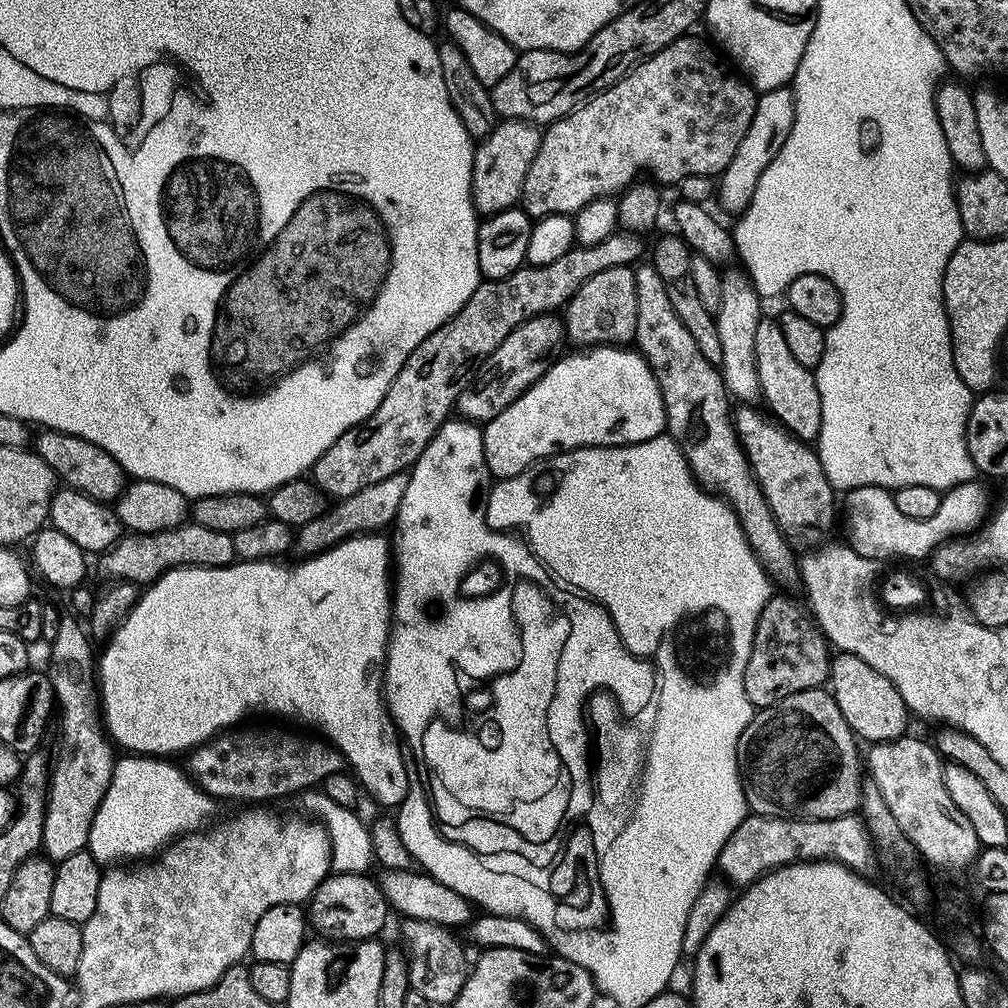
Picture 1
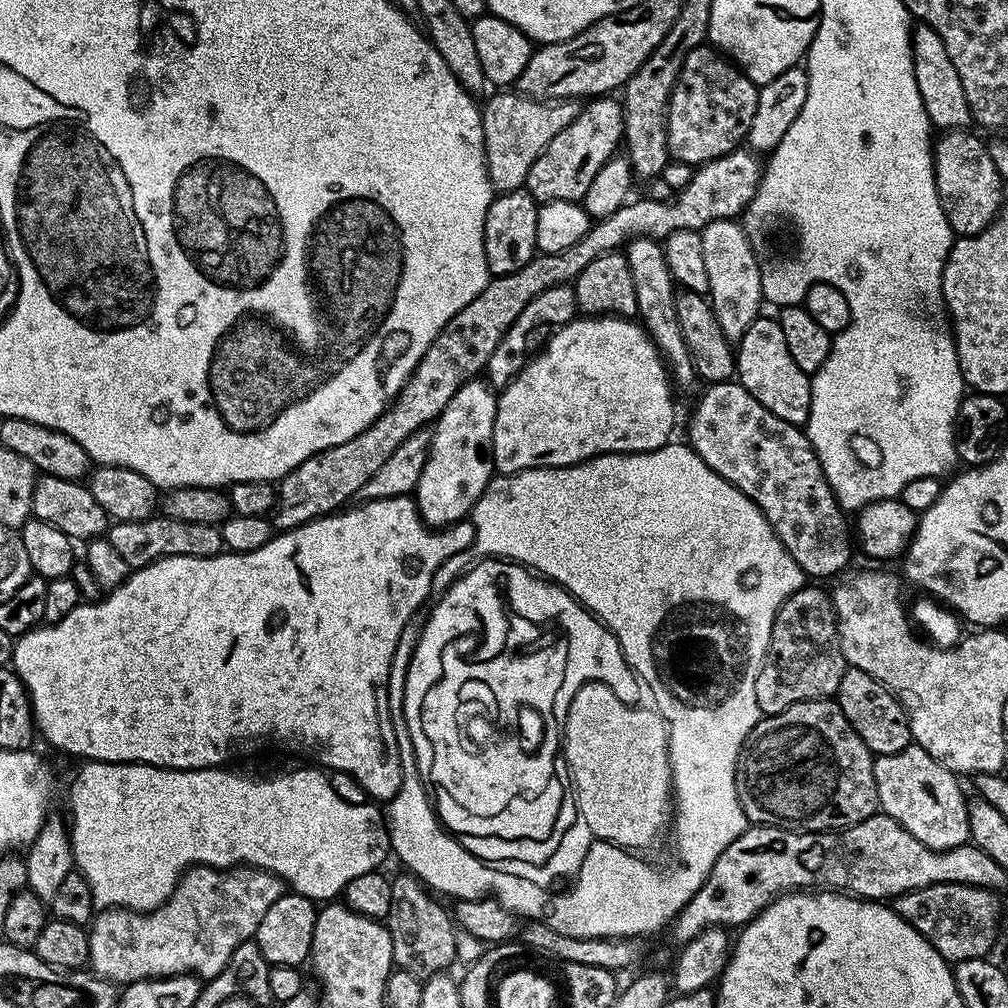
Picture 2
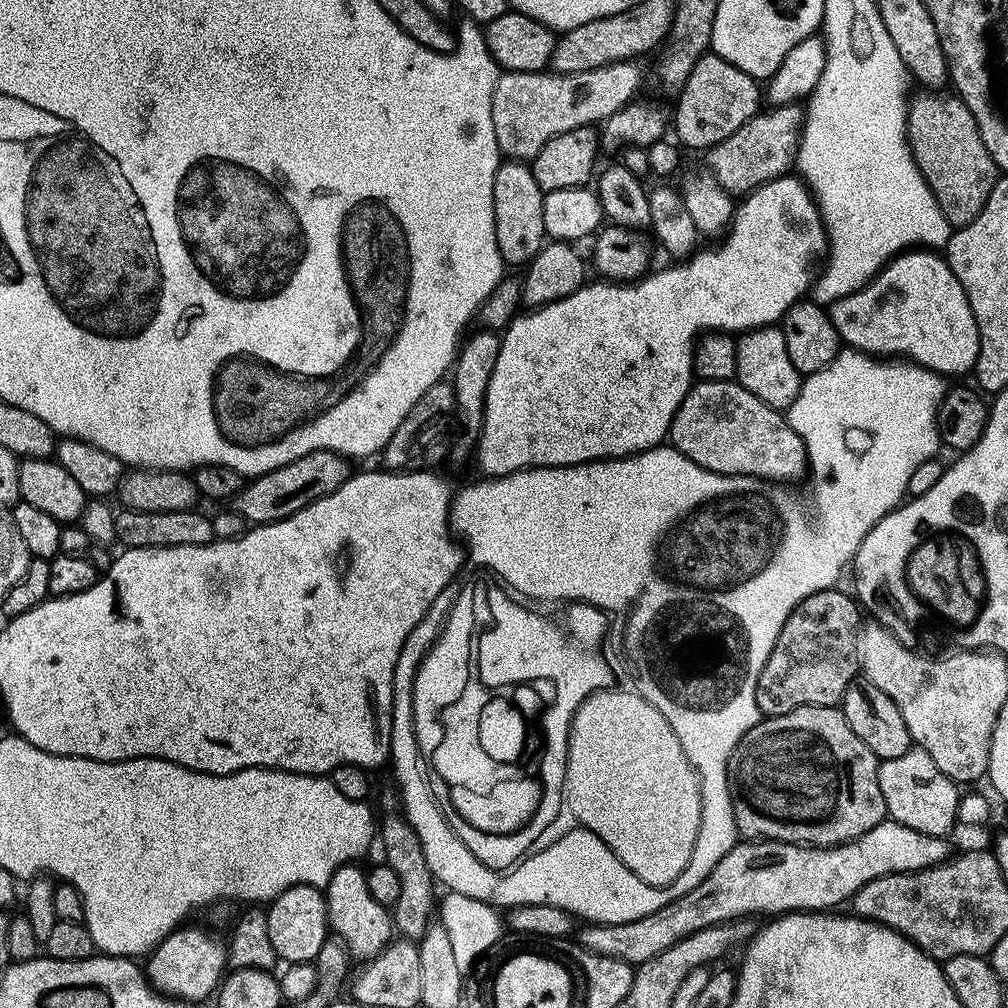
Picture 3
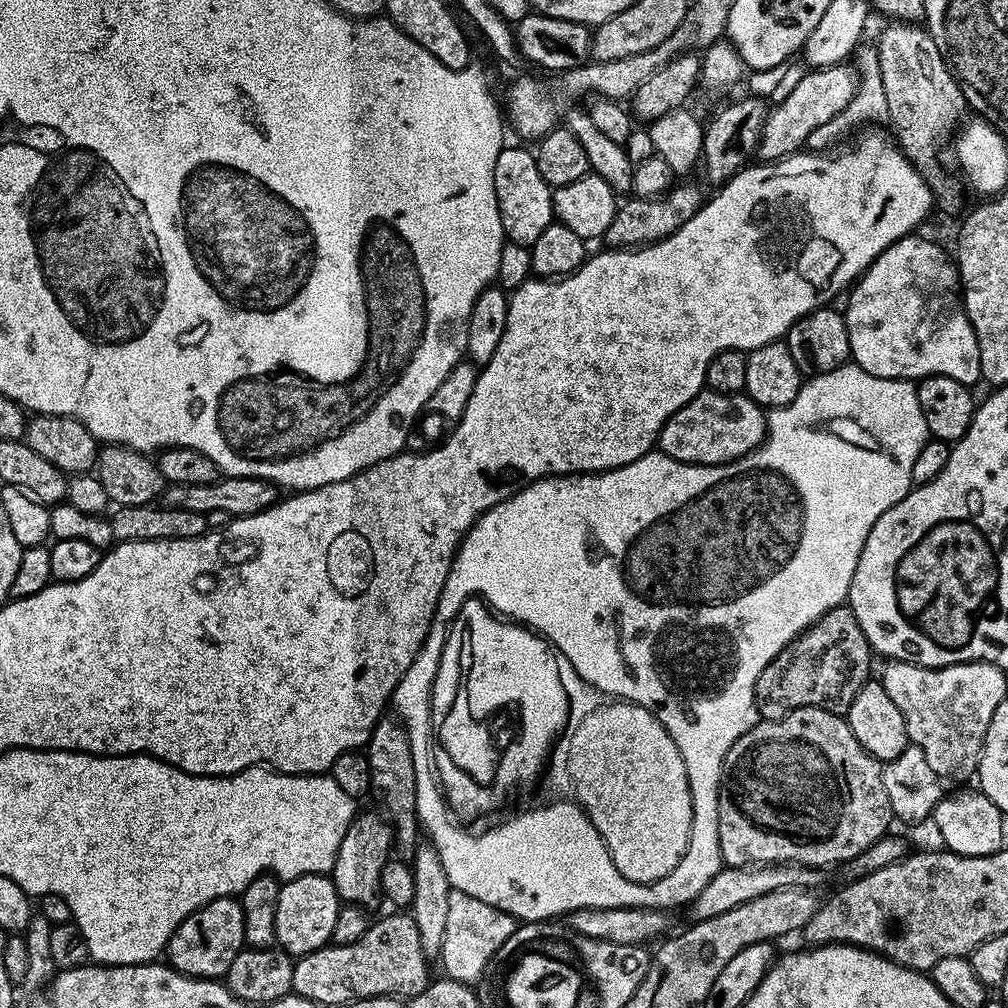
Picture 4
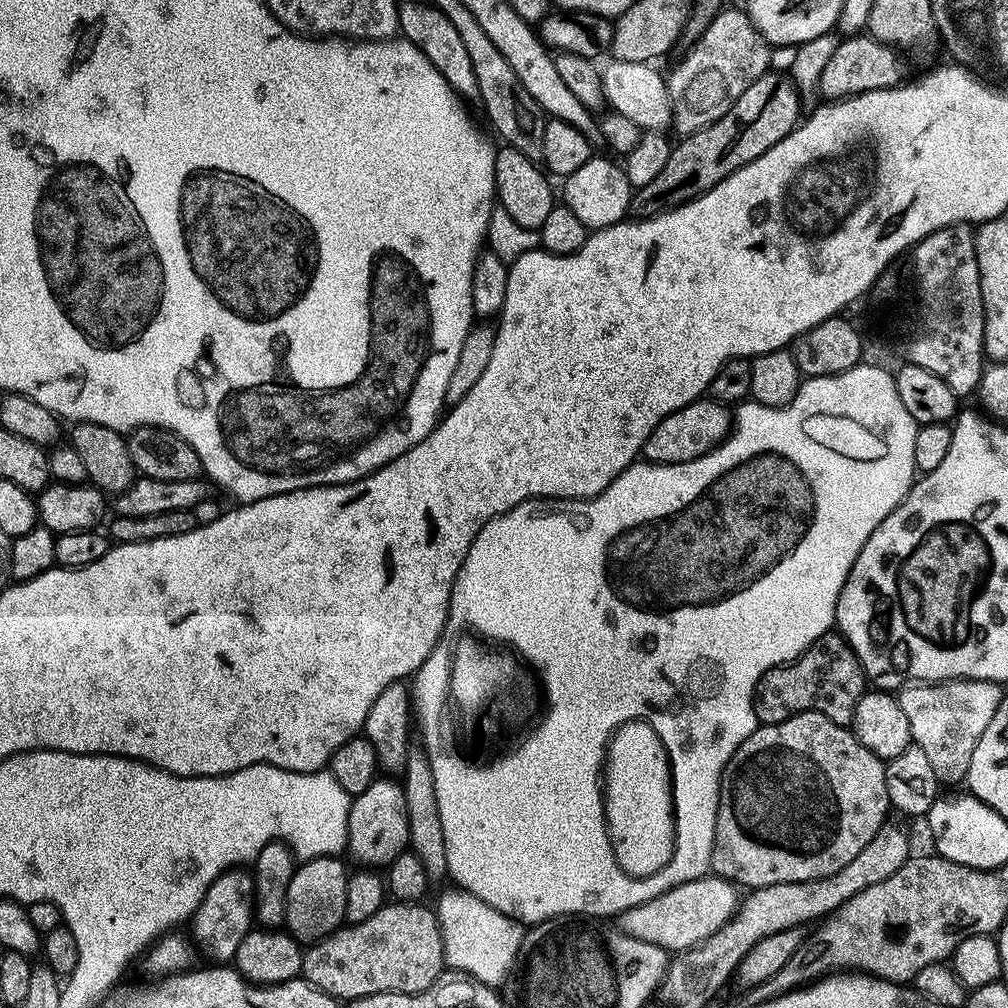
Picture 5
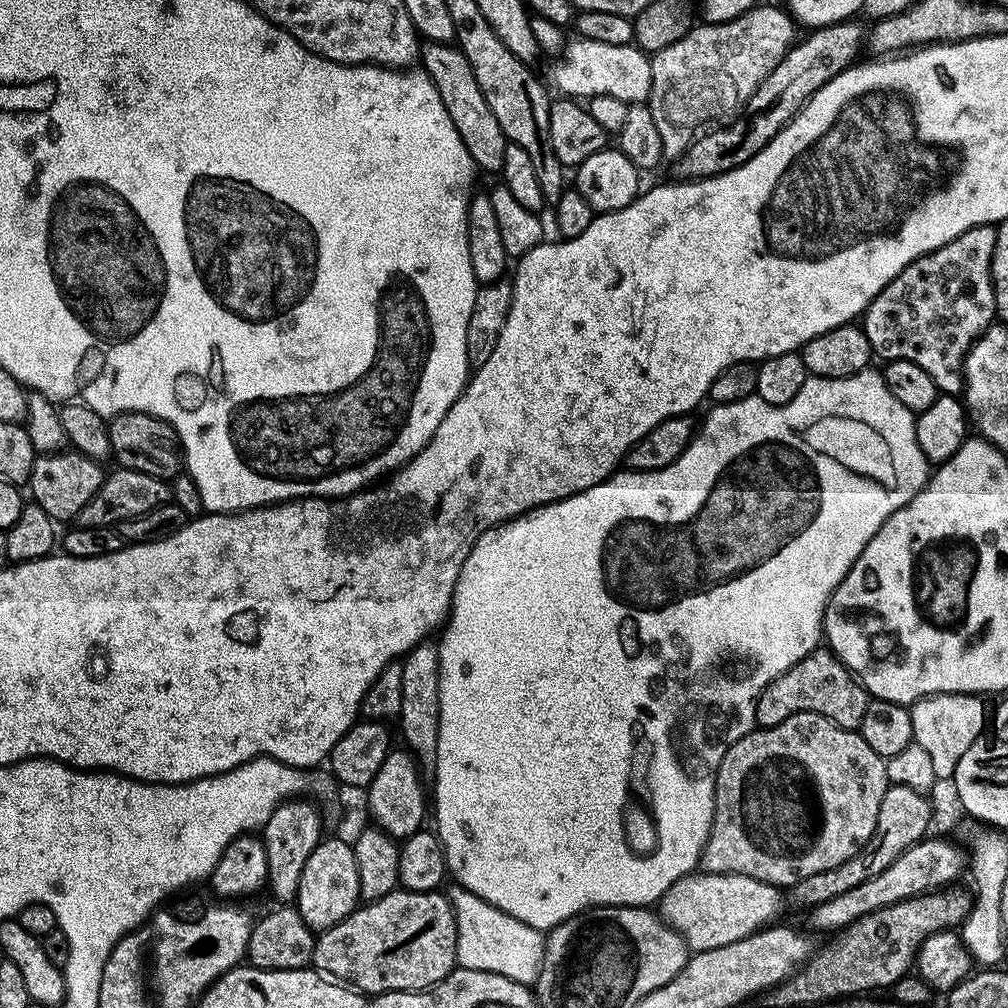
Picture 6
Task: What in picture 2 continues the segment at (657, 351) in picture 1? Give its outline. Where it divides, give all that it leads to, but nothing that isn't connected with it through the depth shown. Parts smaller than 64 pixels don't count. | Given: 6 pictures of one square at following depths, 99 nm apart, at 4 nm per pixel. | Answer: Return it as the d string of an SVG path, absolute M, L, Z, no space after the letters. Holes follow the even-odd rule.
M647 238L630 240L626 245L626 255L630 262L630 274L634 274L634 298L639 323L660 349L675 387L688 388L692 383L697 383L698 377L694 362L690 358L690 350L682 338L682 326L678 326L676 313L678 285L670 274L670 266L666 266L663 243Z

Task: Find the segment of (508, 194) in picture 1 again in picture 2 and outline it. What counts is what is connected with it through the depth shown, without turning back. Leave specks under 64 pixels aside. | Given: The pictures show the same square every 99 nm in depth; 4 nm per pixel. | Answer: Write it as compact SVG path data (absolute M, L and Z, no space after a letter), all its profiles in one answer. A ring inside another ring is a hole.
M500 90L497 96L483 101L480 125L484 135L484 161L488 177L497 193L515 192L528 182L530 166L546 150L546 146L580 113L581 105L576 100L531 100L516 90Z

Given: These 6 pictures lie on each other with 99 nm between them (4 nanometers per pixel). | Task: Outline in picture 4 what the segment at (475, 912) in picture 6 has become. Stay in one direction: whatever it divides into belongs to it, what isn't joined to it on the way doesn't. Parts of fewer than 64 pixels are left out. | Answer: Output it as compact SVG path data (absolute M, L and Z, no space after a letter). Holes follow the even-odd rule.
M453 889L449 897L446 936L440 955L445 975L460 984L477 985L483 979L488 964L499 953L505 941L512 938L515 929L515 917L506 915L500 908L484 903L473 895Z

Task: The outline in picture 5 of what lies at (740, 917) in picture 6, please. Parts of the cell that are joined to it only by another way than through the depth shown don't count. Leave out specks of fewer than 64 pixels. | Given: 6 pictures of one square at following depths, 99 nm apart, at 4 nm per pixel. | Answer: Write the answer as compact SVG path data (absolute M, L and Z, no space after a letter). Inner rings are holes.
M709 874L668 888L646 902L634 904L630 910L620 913L618 926L627 936L642 938L644 942L654 942L654 946L662 946L669 954L679 954L710 939L732 918L738 907L736 892L737 885L732 881Z

